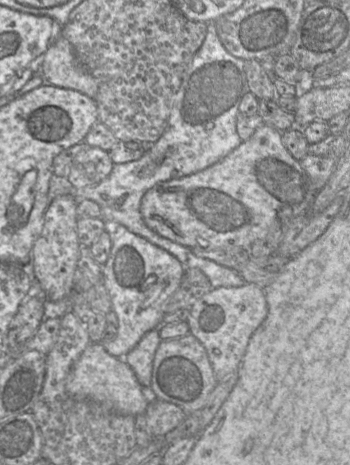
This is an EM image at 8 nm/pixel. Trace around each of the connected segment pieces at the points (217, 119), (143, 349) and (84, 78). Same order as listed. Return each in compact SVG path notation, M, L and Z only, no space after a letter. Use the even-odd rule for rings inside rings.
M215 22L206 23L206 37L184 73L163 135L154 144L147 144L147 151L140 159L114 164L110 175L97 185L74 188L66 178L54 178L53 175L50 200L70 194L77 201L95 201L101 208L101 219L104 221L122 225L164 249L176 257L184 268L200 269L213 288L233 287L246 283L237 271L197 257L188 247L160 236L145 224L140 211L142 197L153 186L202 171L222 160L242 143L236 123L241 100L250 91L244 69L245 61L225 49L217 34Z
M153 329L146 333L139 343L123 358L147 393L152 381L155 353L161 341L159 329Z
M62 35L54 37L43 54L40 72L46 83L96 98L96 79L80 64L72 45Z

